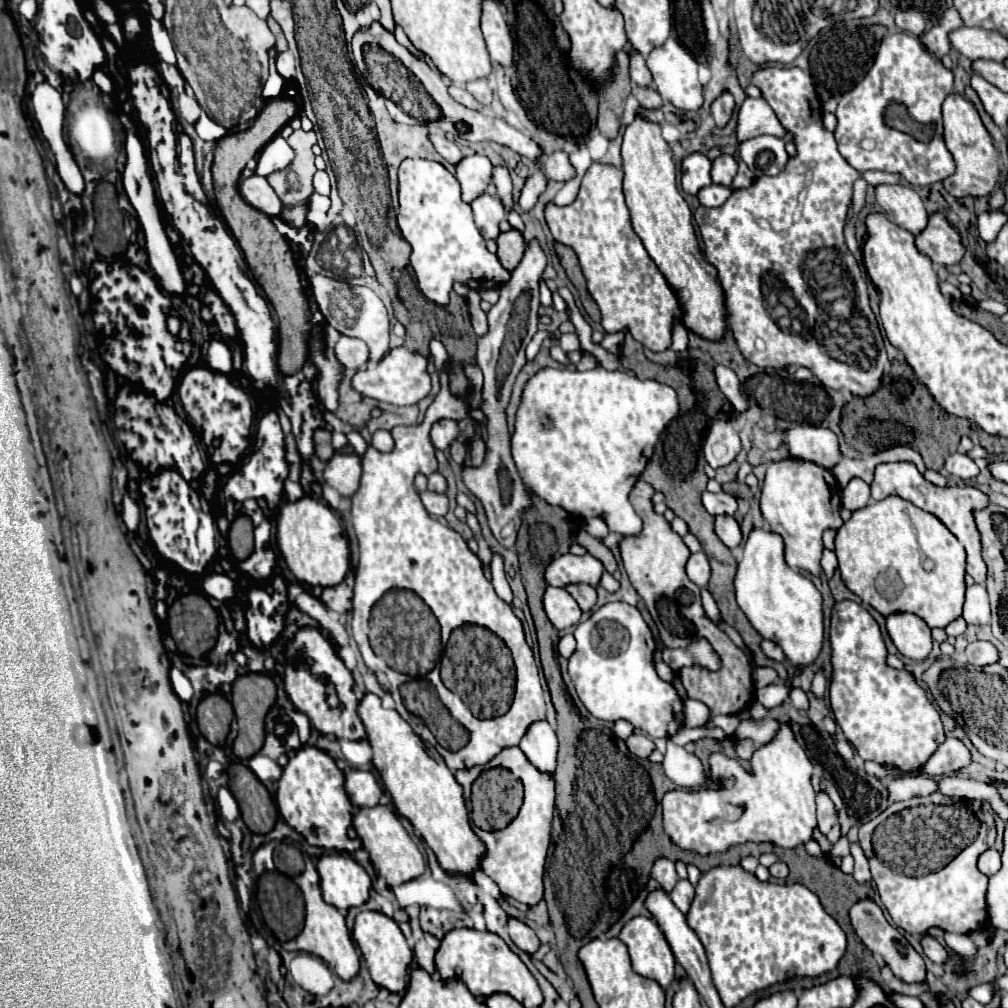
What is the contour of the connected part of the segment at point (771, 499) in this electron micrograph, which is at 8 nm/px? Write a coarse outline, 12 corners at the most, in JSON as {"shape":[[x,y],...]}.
{"shape":[[803,459],[769,463],[761,515],[815,576],[841,489]]}

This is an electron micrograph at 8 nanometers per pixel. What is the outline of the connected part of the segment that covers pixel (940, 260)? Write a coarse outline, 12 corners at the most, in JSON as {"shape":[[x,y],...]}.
{"shape":[[929,213],[917,251],[951,267],[965,257],[961,233],[945,213]]}

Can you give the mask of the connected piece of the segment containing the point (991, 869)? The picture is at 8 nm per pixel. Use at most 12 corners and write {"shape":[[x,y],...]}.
{"shape":[[993,849],[979,857],[977,867],[985,875],[1001,869],[1001,855]]}

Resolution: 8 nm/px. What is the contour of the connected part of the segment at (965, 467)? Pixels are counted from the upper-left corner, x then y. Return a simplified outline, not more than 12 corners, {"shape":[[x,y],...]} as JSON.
{"shape":[[951,453],[945,469],[961,479],[979,475],[979,467],[965,453]]}

